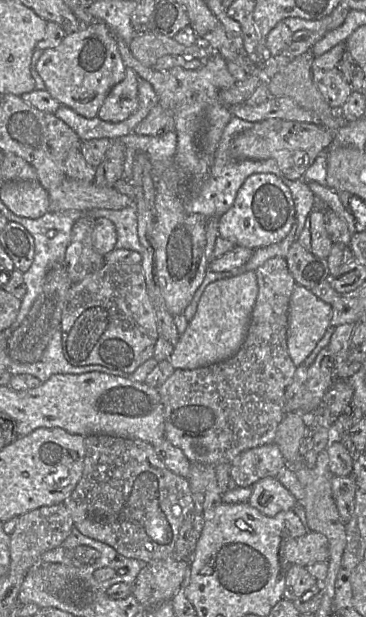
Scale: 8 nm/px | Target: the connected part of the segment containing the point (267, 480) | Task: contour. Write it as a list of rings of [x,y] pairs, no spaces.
[[[264,477],[252,486],[248,503],[262,514],[272,517],[298,504],[291,492],[275,477]]]

